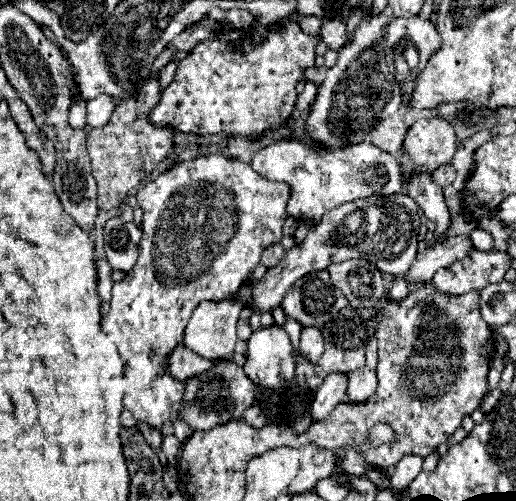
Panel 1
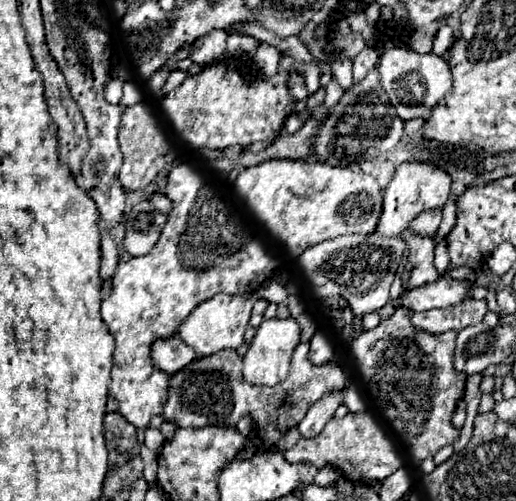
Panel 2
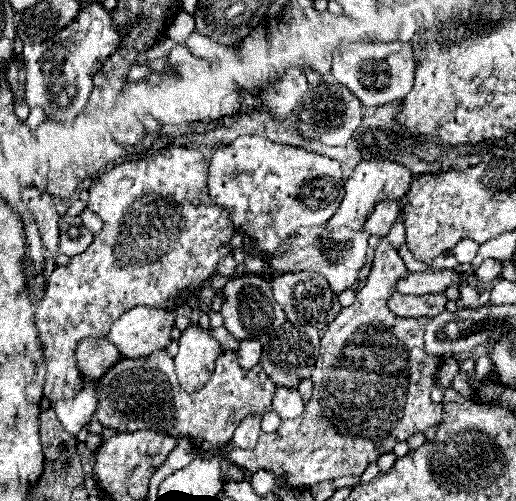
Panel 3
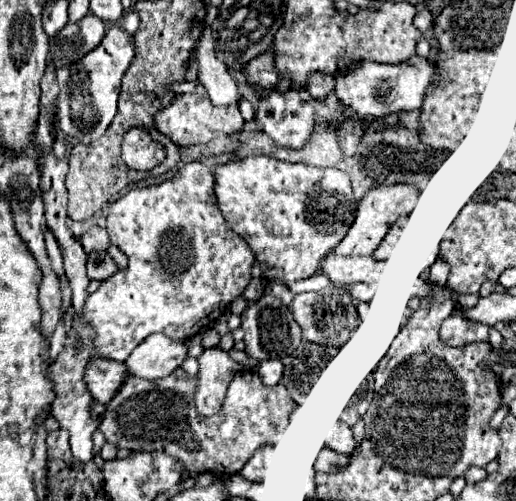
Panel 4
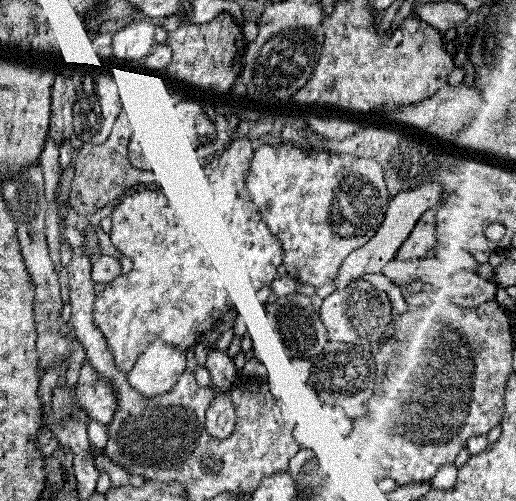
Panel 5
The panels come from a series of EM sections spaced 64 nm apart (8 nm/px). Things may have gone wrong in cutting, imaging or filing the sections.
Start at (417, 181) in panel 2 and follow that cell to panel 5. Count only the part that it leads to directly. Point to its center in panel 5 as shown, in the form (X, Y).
(406, 209)

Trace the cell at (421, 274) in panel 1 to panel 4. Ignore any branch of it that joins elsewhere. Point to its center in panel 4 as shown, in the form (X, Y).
(495, 307)

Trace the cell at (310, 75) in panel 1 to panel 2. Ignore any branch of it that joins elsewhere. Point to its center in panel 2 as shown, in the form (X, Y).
(297, 87)

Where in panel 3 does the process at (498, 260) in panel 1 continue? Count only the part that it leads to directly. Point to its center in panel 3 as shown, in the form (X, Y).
(427, 305)

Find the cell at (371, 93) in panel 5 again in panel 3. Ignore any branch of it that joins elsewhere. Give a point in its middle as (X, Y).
(296, 31)

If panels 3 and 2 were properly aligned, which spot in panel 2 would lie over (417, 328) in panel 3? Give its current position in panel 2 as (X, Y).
(450, 343)

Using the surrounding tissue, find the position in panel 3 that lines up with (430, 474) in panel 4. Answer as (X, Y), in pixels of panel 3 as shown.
(372, 442)

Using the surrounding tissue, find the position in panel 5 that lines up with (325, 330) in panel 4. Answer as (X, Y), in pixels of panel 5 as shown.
(355, 326)

